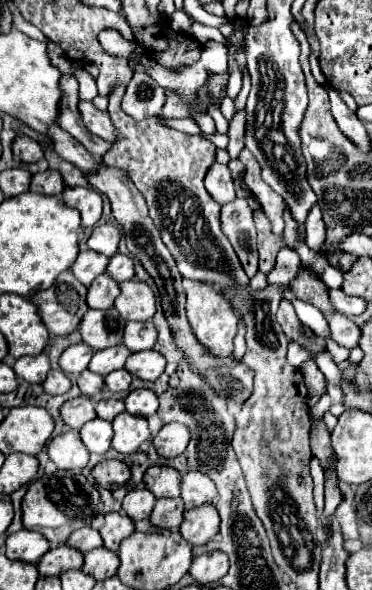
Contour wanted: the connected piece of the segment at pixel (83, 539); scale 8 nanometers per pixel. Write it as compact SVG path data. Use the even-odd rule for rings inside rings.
M84 527L84 529L78 529L76 533L72 533L72 537L68 537L68 545L78 549L80 553L86 553L90 549L102 547L102 537L100 537L100 533L96 529Z

